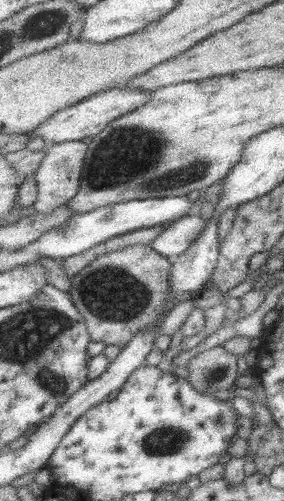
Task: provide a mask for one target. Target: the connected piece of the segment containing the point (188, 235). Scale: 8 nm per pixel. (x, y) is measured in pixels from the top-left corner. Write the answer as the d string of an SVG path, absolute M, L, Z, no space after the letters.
M199 213L190 214L167 227L151 245L161 255L174 260L189 250L195 239L200 238L207 225L208 221Z

